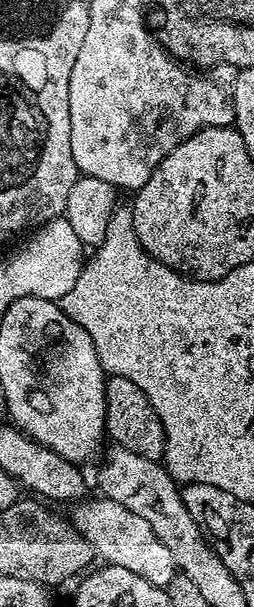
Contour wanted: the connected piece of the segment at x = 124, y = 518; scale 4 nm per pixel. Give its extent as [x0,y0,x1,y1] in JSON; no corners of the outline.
[70,498,178,589]

